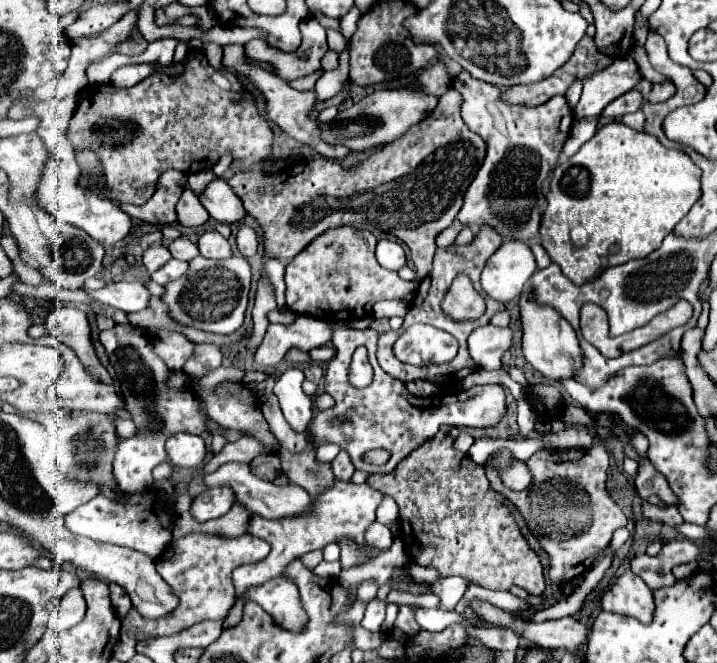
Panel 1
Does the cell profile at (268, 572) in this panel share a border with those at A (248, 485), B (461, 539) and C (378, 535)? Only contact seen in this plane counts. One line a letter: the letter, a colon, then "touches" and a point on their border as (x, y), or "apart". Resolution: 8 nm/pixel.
A: touches (287, 516)
B: touches (373, 488)
C: touches (364, 533)

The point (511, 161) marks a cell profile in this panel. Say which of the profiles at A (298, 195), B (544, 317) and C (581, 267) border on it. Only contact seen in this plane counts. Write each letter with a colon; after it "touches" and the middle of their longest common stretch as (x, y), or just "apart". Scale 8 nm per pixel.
A: touches (474, 132)
B: apart
C: touches (539, 227)

